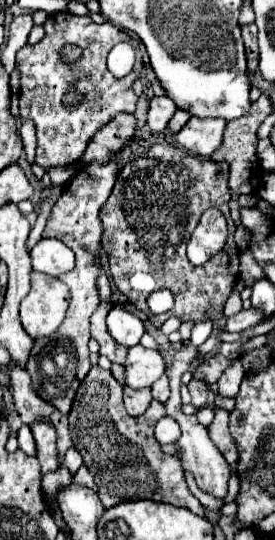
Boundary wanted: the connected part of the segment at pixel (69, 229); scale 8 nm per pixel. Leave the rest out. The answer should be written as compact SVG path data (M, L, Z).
M116 161L108 165L90 163L78 171L78 175L64 187L62 195L54 203L46 229L42 237L56 237L66 243L76 253L76 267L72 273L62 275L60 279L70 289L70 305L66 311L66 319L50 337L42 337L34 341L30 351L26 369L32 377L32 389L38 393L40 399L54 405L60 413L68 415L76 389L80 381L90 371L88 359L88 339L90 339L90 315L98 309L100 297L96 291L96 275L100 271L96 255L100 253L100 239L102 239L102 223L100 223L100 209L112 193L116 181Z

